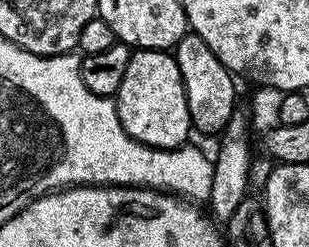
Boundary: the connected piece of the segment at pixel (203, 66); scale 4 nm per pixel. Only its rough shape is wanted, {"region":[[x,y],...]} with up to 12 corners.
{"region":[[190,31],[175,45],[192,130],[222,134],[236,78]]}

